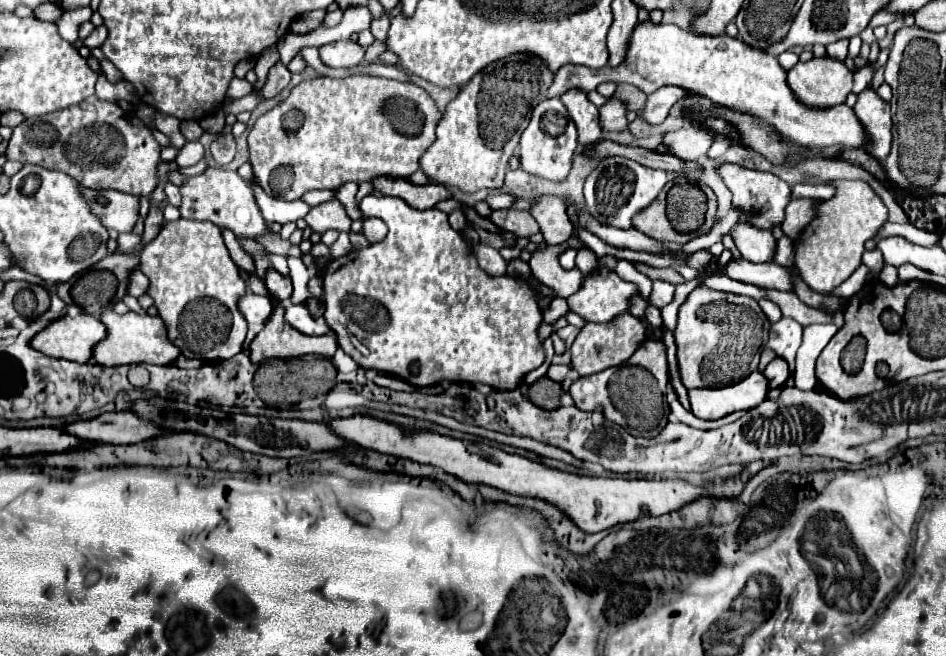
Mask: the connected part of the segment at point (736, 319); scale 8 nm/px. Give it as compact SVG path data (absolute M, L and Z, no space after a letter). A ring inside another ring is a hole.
M698 285L680 307L678 327L674 331L678 367L686 389L726 387L748 377L760 361L764 323L766 317L760 317L754 307L734 303L728 293Z

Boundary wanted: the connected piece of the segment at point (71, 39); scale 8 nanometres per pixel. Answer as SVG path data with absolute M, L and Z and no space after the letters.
M84 7L84 9L76 9L76 11L68 11L64 13L60 19L58 19L58 31L62 33L62 37L68 41L68 43L76 43L78 41L78 27L84 23L84 21L90 21L93 15L90 7Z

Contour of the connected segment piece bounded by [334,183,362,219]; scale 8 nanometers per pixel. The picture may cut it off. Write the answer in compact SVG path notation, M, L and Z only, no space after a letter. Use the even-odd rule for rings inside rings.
M346 183L346 185L342 185L342 189L336 189L334 191L334 197L346 207L346 211L348 211L348 215L352 219L362 219L360 209L358 209L356 199L354 199L356 193L358 193L358 185L356 183Z

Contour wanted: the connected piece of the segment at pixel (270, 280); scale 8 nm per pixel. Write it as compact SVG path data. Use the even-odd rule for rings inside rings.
M276 269L266 271L266 285L268 291L274 295L274 299L284 301L286 297L290 297L290 279L280 275Z

